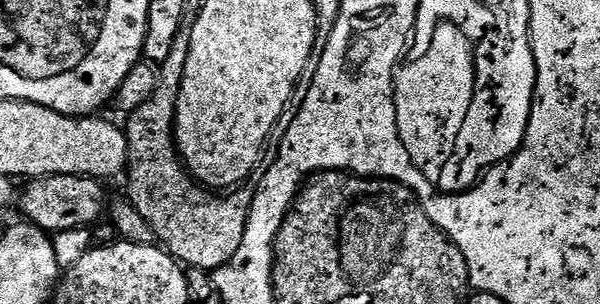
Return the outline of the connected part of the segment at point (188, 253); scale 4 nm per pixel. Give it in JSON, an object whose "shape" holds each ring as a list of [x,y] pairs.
{"shape":[[[153,93],[139,109],[127,116],[128,127],[128,195],[127,202],[132,204],[138,213],[142,213],[142,221],[150,225],[155,233],[159,246],[167,251],[173,259],[185,268],[197,267],[200,271],[215,272],[217,267],[229,263],[244,240],[244,229],[248,220],[249,204],[240,193],[213,193],[197,183],[182,162],[182,156],[176,149],[176,106],[178,93]]]}

